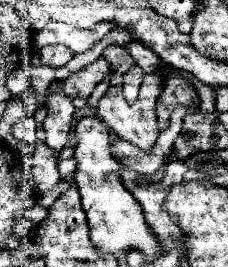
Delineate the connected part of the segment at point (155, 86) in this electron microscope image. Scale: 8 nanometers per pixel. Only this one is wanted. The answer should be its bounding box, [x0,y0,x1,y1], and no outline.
[98,74,162,152]

